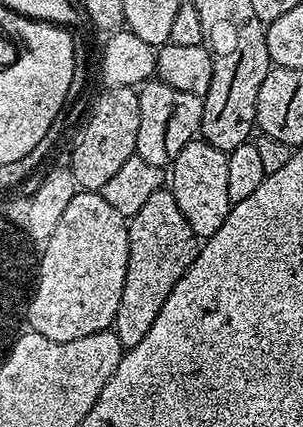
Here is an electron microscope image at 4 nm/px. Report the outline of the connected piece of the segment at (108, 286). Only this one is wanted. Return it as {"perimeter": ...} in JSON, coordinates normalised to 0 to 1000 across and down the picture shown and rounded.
{"perimeter":[[[257,447],[211,485],[185,541],[172,541],[165,585],[152,593],[139,639],[139,672],[125,703],[92,731],[96,768],[135,787],[175,799],[234,799],[277,794],[277,785],[317,785],[363,770],[376,740],[396,719],[396,691],[409,681],[409,644],[422,625],[422,541],[419,511],[403,508],[383,485],[356,478],[323,447]]]}

